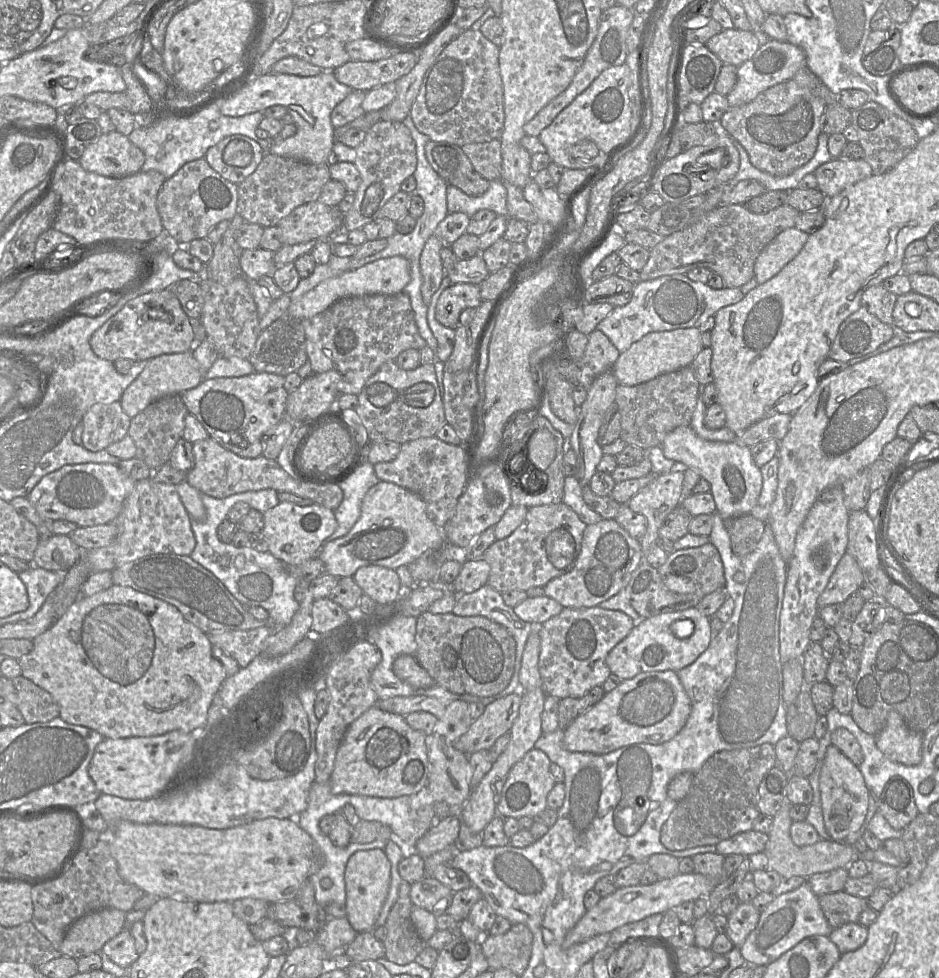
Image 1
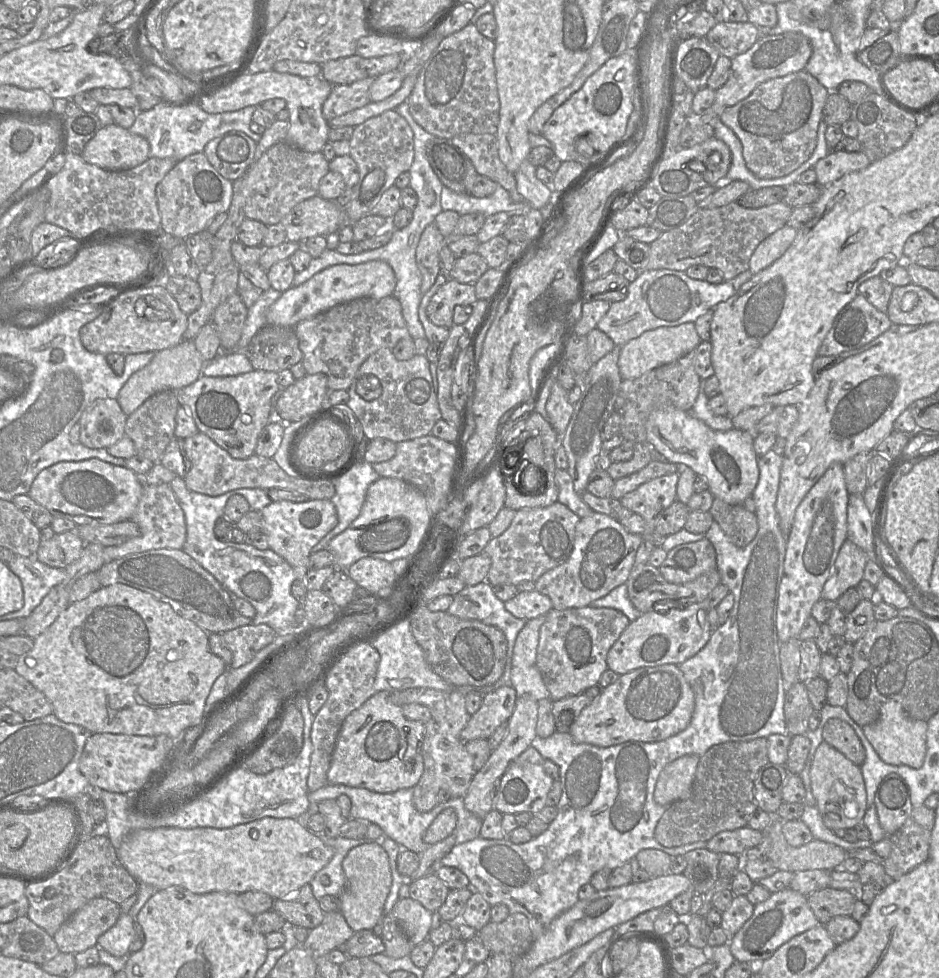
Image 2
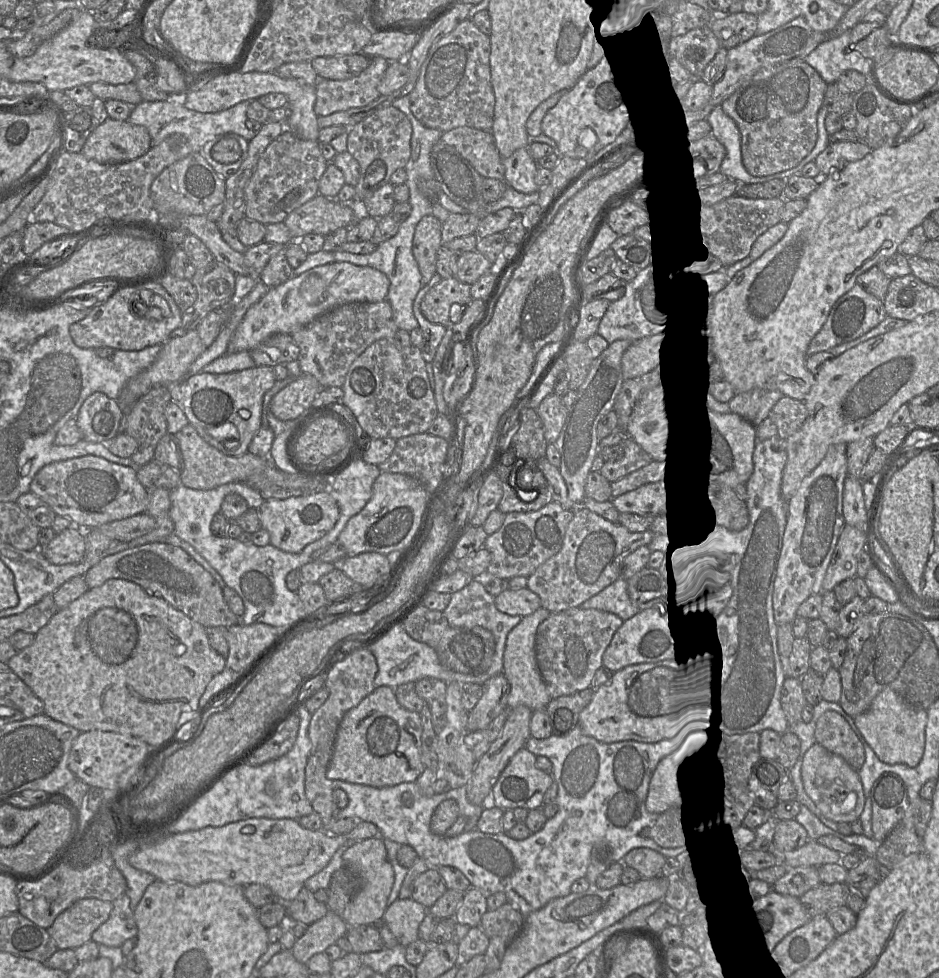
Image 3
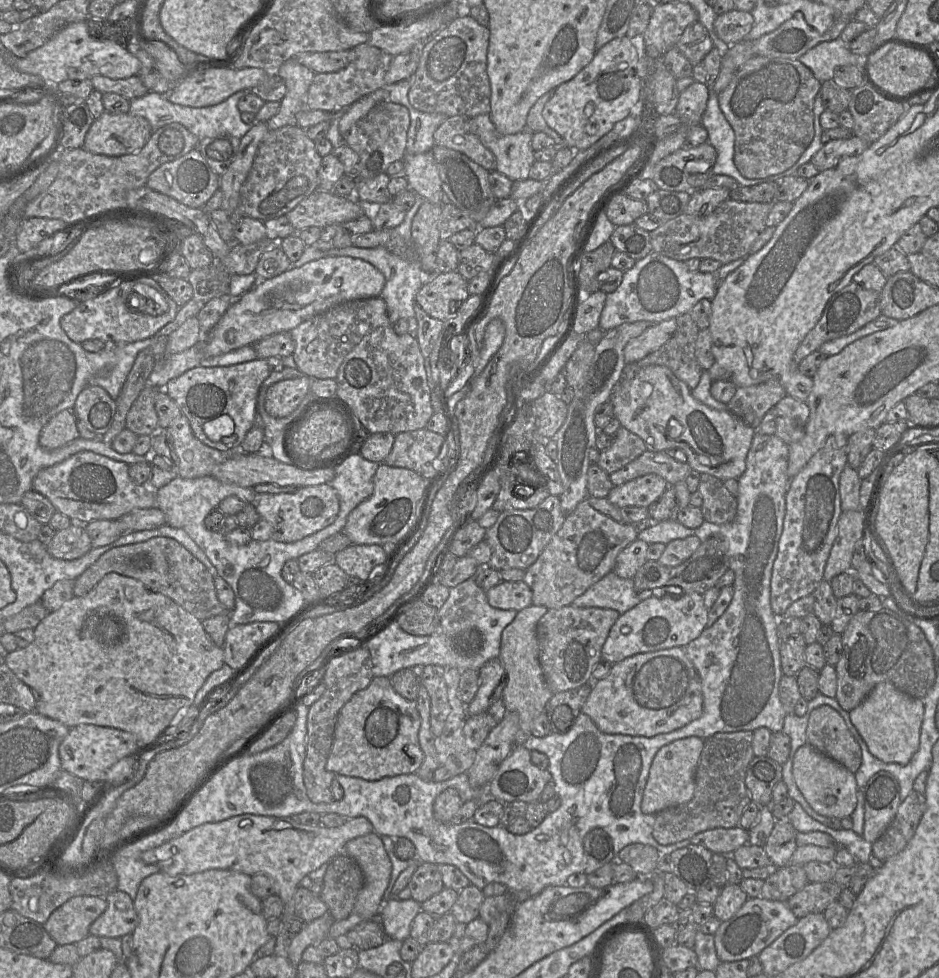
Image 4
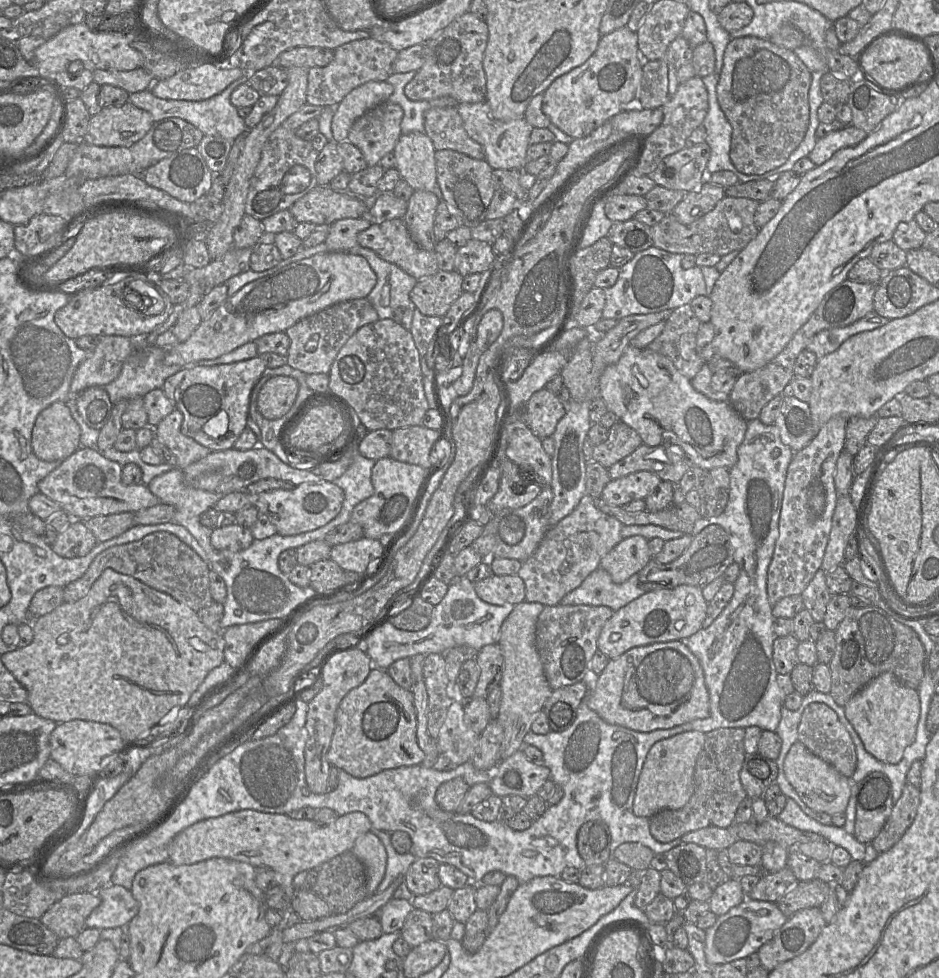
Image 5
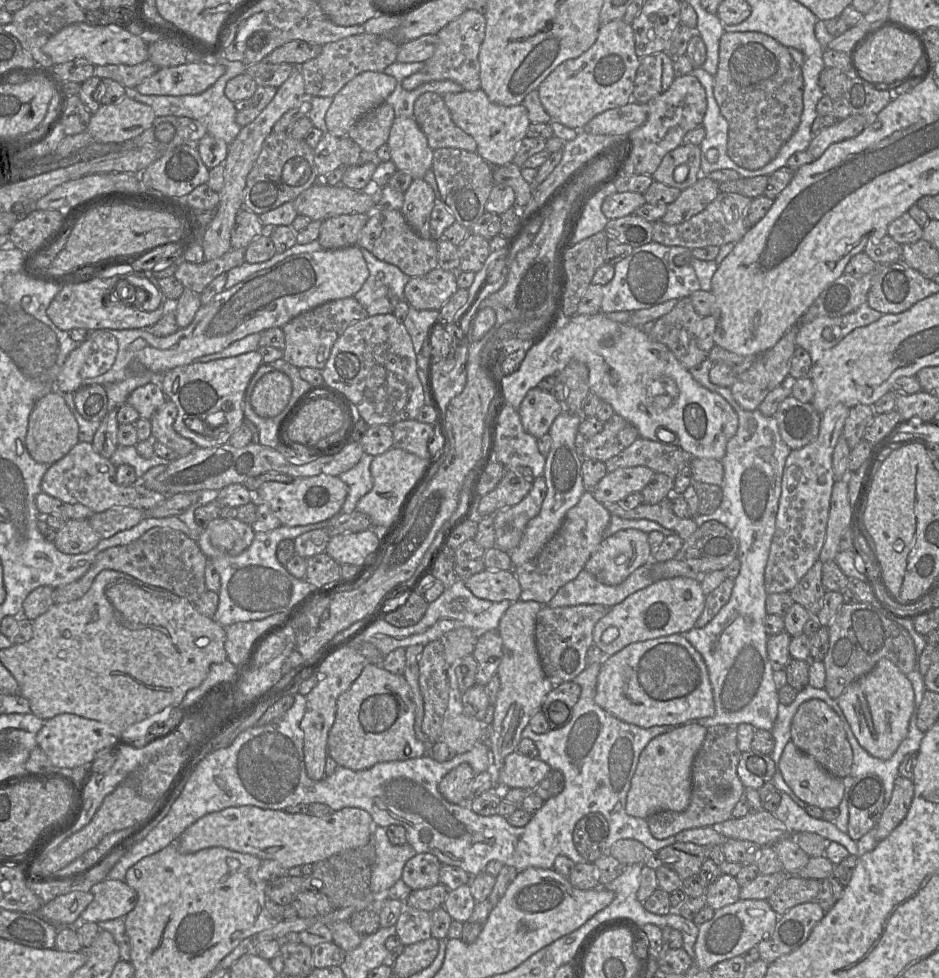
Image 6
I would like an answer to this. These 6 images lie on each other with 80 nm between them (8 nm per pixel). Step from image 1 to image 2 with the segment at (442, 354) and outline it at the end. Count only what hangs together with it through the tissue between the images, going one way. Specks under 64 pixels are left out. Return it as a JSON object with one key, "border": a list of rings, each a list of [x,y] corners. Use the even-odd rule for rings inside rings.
{"border":[[[439,273],[433,286],[422,296],[418,308],[419,320],[422,323],[425,336],[429,343],[425,356],[430,363],[438,362],[450,331],[449,328],[440,327],[432,323],[427,316],[426,309],[433,295],[446,282],[447,278],[443,274]]]}

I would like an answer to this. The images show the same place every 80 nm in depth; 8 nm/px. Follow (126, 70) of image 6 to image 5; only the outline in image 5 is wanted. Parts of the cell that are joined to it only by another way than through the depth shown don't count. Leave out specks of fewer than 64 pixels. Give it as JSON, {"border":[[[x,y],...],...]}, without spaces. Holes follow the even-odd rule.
{"border":[[[145,68],[129,71],[101,70],[93,71],[93,81],[100,86],[108,84],[124,89],[128,94],[149,90],[157,81]]]}

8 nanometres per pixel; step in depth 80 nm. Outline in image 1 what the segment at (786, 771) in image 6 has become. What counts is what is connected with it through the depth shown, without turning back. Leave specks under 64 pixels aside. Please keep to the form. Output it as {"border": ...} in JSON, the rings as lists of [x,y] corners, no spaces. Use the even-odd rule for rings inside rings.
{"border":[[[834,745],[828,746],[821,764],[819,790],[825,828],[832,840],[844,842],[846,837],[857,832],[864,823],[868,810],[868,788],[859,766]]]}

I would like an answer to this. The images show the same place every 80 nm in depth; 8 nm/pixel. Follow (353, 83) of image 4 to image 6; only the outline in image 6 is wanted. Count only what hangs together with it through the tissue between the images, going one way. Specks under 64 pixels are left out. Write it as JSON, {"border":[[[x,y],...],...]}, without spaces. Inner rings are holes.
{"border":[[[367,32],[323,45],[317,57],[299,66],[303,74],[306,97],[334,97],[357,75],[367,71],[384,72],[397,61],[398,50],[399,44],[390,37]]]}

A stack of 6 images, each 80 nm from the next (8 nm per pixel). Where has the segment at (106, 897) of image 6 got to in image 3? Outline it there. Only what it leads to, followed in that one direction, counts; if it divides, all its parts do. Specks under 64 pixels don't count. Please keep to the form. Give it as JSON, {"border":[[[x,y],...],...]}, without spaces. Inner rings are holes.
{"border":[[[124,893],[112,904],[109,918],[93,932],[92,940],[97,944],[121,947],[127,939],[137,936],[138,927],[127,894]]]}

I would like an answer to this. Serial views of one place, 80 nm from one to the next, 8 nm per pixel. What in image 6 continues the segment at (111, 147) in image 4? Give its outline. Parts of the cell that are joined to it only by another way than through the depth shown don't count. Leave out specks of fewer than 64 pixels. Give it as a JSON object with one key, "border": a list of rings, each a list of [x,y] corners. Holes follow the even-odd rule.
{"border":[[[125,94],[113,104],[100,105],[91,115],[86,131],[93,142],[125,143],[142,134],[155,118],[150,106]]]}

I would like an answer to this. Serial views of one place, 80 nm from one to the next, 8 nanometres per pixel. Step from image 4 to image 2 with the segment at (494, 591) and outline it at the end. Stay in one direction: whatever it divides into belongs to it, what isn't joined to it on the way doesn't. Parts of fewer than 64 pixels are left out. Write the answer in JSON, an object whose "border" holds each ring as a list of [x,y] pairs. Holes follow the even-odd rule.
{"border":[[[538,591],[519,592],[504,602],[504,606],[512,615],[525,620],[547,615],[553,609],[551,599]]]}

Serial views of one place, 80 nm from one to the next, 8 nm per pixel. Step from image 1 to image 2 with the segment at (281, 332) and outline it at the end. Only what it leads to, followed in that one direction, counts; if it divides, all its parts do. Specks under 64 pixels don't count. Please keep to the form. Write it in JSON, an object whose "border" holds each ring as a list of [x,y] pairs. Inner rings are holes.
{"border":[[[265,325],[246,348],[246,355],[256,370],[280,372],[300,362],[303,353],[294,327]]]}

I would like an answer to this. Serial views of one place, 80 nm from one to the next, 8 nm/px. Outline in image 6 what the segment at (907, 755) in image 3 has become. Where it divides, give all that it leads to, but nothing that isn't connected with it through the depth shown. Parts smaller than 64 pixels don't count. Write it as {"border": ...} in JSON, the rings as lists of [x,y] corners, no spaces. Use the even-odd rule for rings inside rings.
{"border":[[[886,658],[879,660],[869,673],[850,684],[836,701],[860,745],[870,755],[882,760],[890,759],[906,738],[910,718],[916,709],[915,695],[911,682],[896,665]]]}

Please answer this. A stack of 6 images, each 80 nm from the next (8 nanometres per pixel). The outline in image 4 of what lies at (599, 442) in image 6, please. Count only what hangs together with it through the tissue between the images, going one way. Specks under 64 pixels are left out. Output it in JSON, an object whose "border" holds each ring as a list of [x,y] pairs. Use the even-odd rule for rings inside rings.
{"border":[[[623,426],[617,430],[612,445],[601,451],[597,465],[608,475],[623,468],[647,450],[644,441]]]}

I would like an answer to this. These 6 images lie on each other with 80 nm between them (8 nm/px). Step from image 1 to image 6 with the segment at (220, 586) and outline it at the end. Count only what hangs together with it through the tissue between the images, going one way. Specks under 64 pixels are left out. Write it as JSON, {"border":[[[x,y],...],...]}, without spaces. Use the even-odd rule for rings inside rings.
{"border":[[[155,527],[134,542],[113,546],[100,552],[81,578],[54,589],[54,604],[68,603],[81,598],[90,589],[95,577],[107,569],[126,573],[147,585],[163,588],[193,603],[207,591],[207,561],[208,558],[200,550],[197,542],[186,534],[171,528]]]}

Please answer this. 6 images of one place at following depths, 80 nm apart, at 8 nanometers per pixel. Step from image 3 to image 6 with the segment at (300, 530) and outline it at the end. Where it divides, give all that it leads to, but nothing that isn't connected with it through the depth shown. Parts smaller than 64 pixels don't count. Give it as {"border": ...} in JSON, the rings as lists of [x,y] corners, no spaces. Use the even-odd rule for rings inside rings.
{"border":[[[328,474],[294,478],[290,483],[268,481],[254,493],[255,500],[267,504],[281,525],[294,527],[314,524],[338,514],[348,494],[348,486],[339,478]]]}

